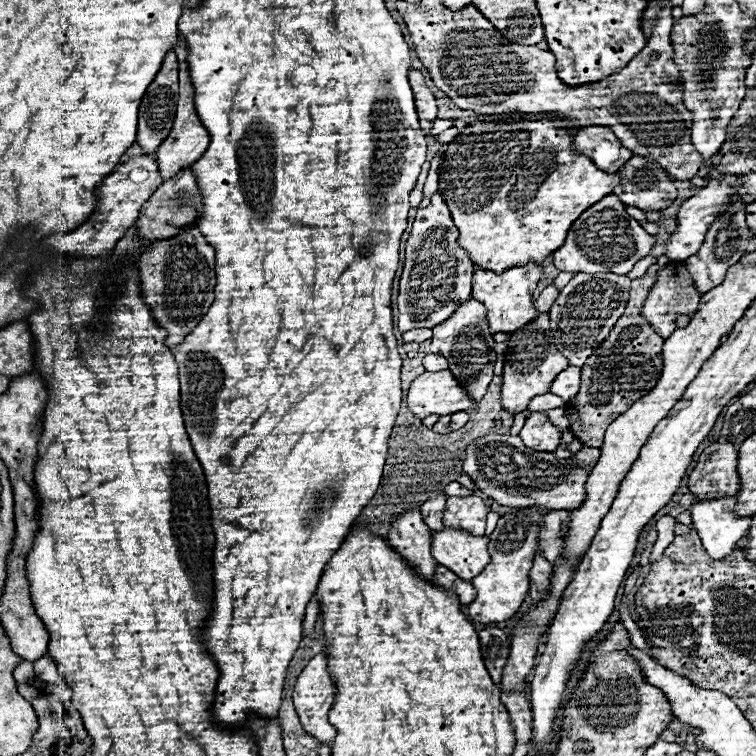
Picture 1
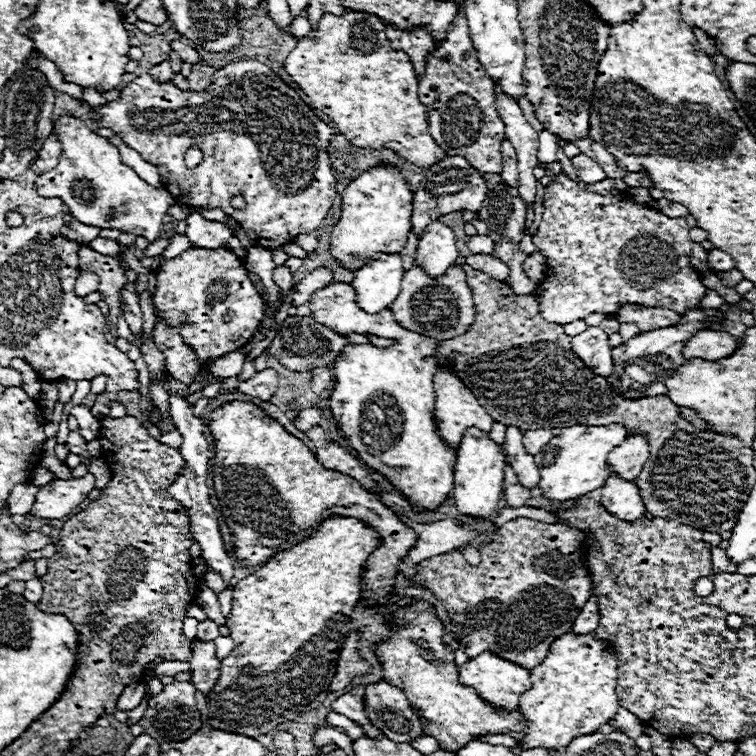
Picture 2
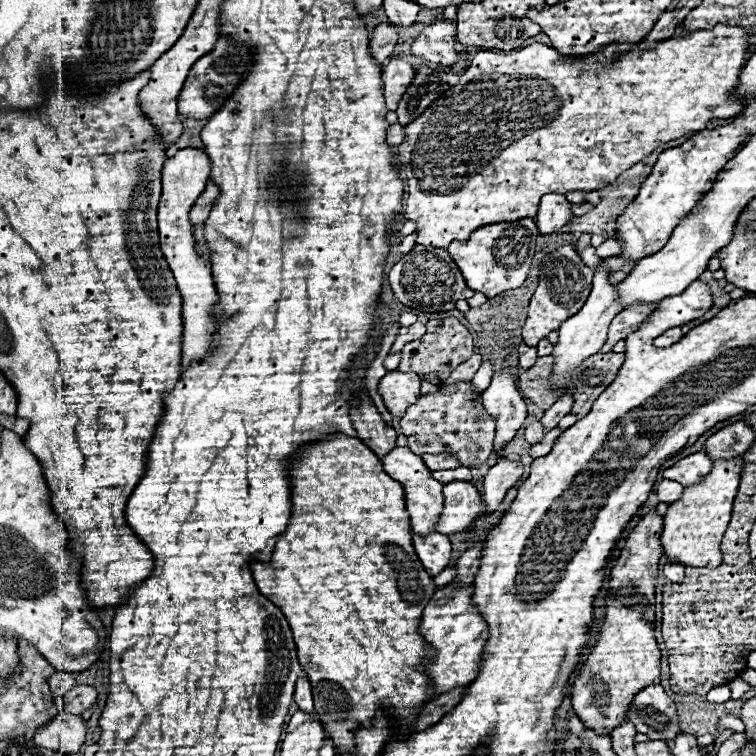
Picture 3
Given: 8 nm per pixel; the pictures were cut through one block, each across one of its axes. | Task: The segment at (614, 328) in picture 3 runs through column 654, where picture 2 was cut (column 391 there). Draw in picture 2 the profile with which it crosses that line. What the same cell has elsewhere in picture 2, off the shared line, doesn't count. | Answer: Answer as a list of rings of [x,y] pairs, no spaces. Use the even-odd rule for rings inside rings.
[[[414,266],[404,272],[402,286],[404,290],[400,290],[400,298],[390,304],[390,310],[394,312],[400,326],[428,334],[436,340],[450,340],[462,336],[474,324],[476,306],[462,266],[450,266],[438,278],[430,278],[422,266]]]

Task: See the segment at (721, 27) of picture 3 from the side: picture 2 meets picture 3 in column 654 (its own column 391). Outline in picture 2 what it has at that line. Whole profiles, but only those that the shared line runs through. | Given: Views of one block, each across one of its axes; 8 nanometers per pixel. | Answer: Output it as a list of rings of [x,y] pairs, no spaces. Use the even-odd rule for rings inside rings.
[[[348,10],[342,16],[324,14],[318,28],[304,36],[288,54],[284,68],[300,90],[312,98],[312,106],[328,114],[352,144],[360,148],[390,148],[416,166],[432,166],[432,162],[444,158],[446,154],[428,132],[428,108],[418,96],[418,74],[414,72],[414,64],[408,54],[390,46],[384,28],[386,26],[378,16],[366,12]]]

